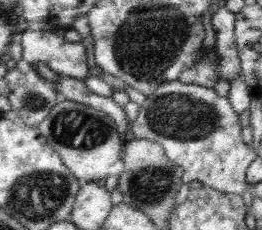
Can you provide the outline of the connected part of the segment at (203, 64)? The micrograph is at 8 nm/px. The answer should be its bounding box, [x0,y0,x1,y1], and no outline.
[177,47,220,89]

